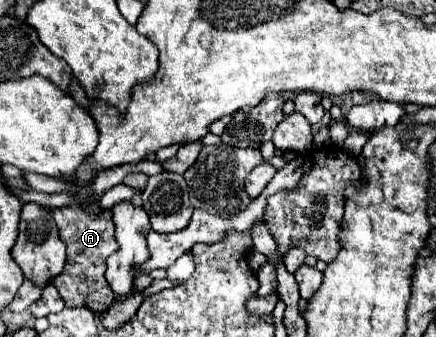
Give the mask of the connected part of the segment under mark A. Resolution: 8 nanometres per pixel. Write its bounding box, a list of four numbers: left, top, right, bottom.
[52,207,118,313]

